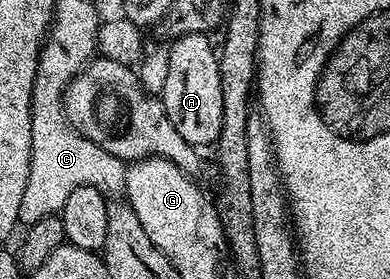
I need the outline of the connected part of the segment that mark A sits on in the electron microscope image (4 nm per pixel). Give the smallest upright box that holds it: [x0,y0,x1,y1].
[160,34,222,148]

